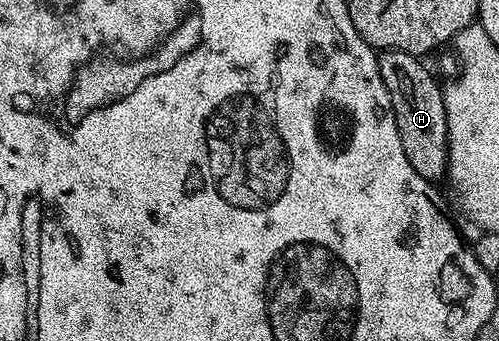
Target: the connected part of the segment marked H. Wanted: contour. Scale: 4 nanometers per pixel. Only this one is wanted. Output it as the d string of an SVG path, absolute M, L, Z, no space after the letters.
M389 48L380 51L378 58L379 73L391 95L397 134L401 138L401 146L405 146L405 158L409 158L409 166L413 166L413 170L417 170L417 174L429 182L442 181L447 174L447 119L441 84L435 81L434 74L423 65L424 61L413 54Z

